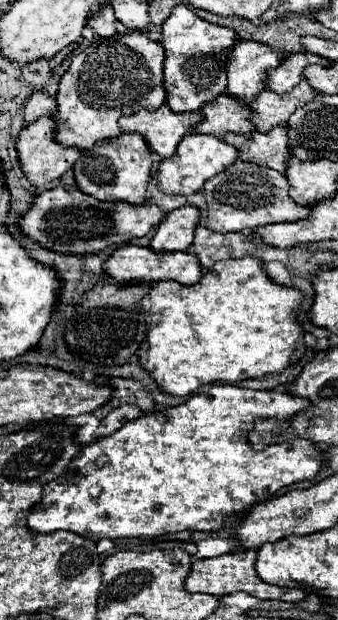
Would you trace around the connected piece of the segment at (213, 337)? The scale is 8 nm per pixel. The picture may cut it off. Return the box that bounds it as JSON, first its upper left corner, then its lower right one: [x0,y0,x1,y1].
[139,258,305,396]

